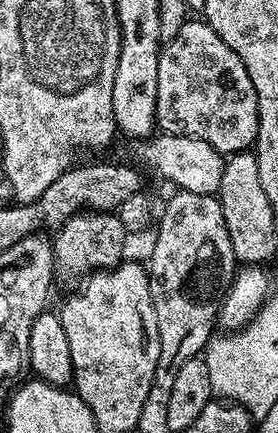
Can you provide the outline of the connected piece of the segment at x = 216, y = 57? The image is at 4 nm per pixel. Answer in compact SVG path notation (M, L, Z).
M187 20L176 38L165 43L158 54L160 73L156 75L156 126L159 131L180 136L192 136L204 140L223 156L250 150L258 131L258 105L256 88L248 77L248 68L240 61L240 56L216 36L216 32L205 20Z

